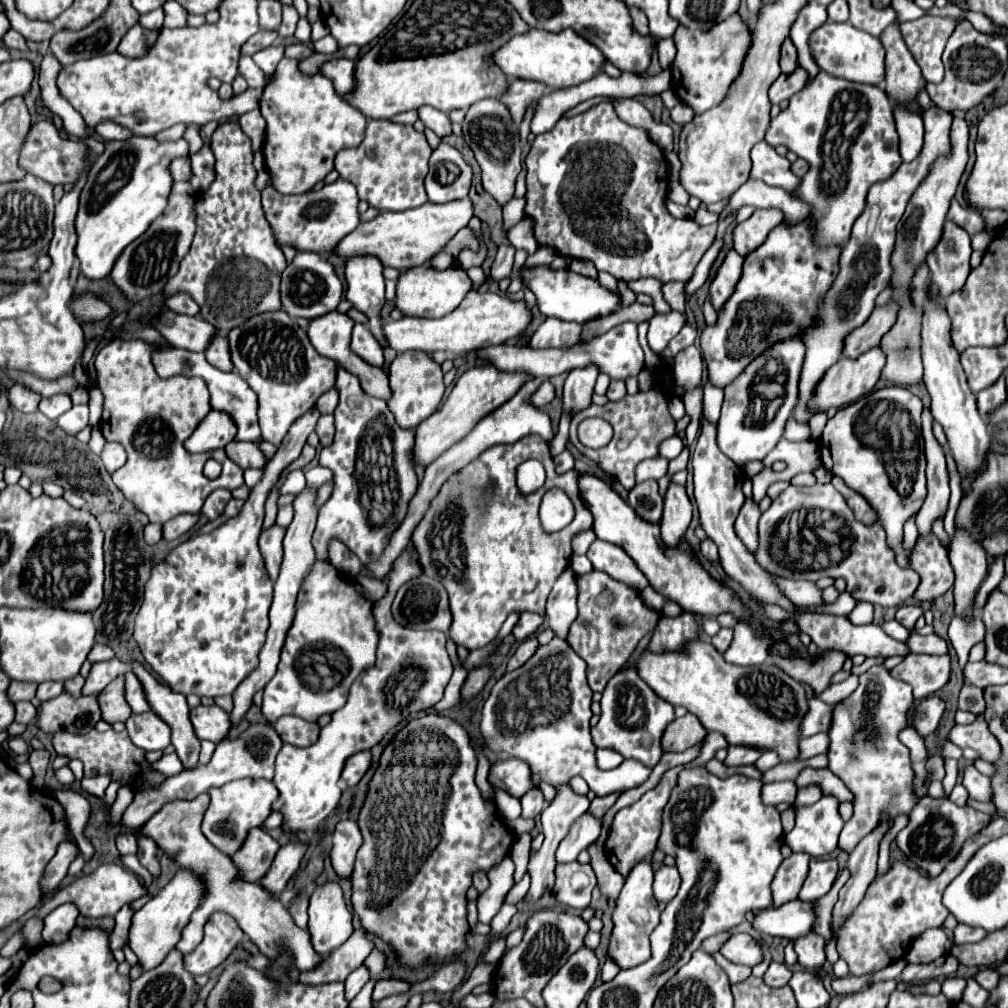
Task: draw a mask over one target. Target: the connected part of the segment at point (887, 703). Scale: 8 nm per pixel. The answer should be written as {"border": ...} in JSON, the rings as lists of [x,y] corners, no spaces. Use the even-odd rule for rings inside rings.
{"border":[[[872,667],[866,673],[862,673],[858,689],[850,697],[846,697],[844,701],[840,701],[832,707],[832,723],[830,723],[830,731],[828,731],[828,737],[830,737],[828,769],[832,773],[836,773],[854,795],[854,815],[844,825],[844,829],[840,833],[840,843],[838,843],[840,851],[844,851],[844,853],[852,853],[854,847],[868,833],[872,833],[876,827],[880,827],[880,823],[884,821],[884,815],[886,815],[888,829],[892,829],[894,819],[898,815],[908,815],[912,811],[912,807],[920,801],[920,797],[914,793],[916,773],[912,769],[910,751],[898,739],[898,733],[910,725],[912,709],[914,709],[912,689],[908,687],[908,683],[894,679],[886,667]]]}

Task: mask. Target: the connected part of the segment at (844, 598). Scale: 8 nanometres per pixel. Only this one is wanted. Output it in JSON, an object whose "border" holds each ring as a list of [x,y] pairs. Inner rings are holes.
{"border":[[[844,591],[832,605],[826,607],[808,607],[810,611],[824,611],[824,613],[832,613],[832,615],[848,615],[860,601],[856,597],[852,597],[848,591]]]}

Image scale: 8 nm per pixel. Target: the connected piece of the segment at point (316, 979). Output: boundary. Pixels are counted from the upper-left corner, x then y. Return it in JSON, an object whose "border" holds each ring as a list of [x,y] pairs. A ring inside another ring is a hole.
{"border":[[[360,927],[352,933],[352,937],[338,947],[338,951],[332,951],[314,971],[302,973],[300,983],[332,983],[332,981],[344,981],[354,969],[362,965],[362,961],[370,955],[372,941],[366,939],[366,931]]]}

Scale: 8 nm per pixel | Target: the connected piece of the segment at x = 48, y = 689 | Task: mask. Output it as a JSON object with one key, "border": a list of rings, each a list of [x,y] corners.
{"border":[[[50,681],[50,683],[40,683],[36,697],[38,697],[40,701],[48,701],[48,699],[52,699],[52,697],[58,697],[62,691],[64,691],[62,683],[52,683],[52,681]]]}

